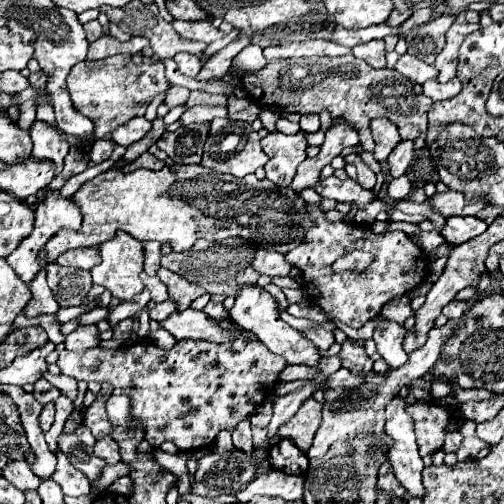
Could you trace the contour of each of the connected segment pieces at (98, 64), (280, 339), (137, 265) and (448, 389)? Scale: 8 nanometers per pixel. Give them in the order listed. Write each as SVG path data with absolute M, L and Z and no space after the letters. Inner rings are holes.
M113 55L101 61L81 61L73 67L67 79L67 89L71 93L73 105L85 117L93 119L97 139L107 137L115 127L127 123L131 117L143 117L147 105L169 89L165 79L165 65L149 57L137 55Z
M245 285L243 291L237 293L235 297L235 303L233 307L229 309L229 315L231 319L241 325L243 329L247 331L253 331L255 337L275 355L283 355L287 359L287 363L291 365L297 365L297 363L303 363L303 365L317 365L319 361L319 353L317 353L317 347L313 347L313 343L309 343L309 339L305 339L297 329L293 329L291 325L287 325L281 317L279 317L279 311L277 311L277 303L275 299L261 287L257 285Z
M127 233L99 245L101 263L91 269L93 283L103 285L113 297L127 301L145 289L139 279L143 271L143 243Z
M442 381L431 382L431 396L434 399L440 399L447 396L453 396L452 387L450 384Z

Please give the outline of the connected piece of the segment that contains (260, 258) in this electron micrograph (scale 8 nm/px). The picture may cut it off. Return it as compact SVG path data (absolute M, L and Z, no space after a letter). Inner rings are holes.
M257 251L253 257L253 267L269 277L277 277L277 275L285 277L291 271L291 265L283 259L281 253L275 251Z

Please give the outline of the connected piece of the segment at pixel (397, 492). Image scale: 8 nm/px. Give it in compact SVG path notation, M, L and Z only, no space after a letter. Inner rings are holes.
M383 463L381 467L379 467L379 481L377 481L377 489L379 491L383 491L385 495L395 495L395 497L405 497L407 493L405 493L405 489L401 487L401 483L397 481L397 477L393 475L393 471L391 471L391 467L389 467L389 463Z

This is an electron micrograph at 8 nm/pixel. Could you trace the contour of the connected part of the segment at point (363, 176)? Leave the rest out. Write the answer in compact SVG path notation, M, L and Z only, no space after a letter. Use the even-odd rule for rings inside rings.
M347 155L345 163L353 163L357 167L357 183L365 189L371 189L375 185L375 173L361 161L359 155Z

